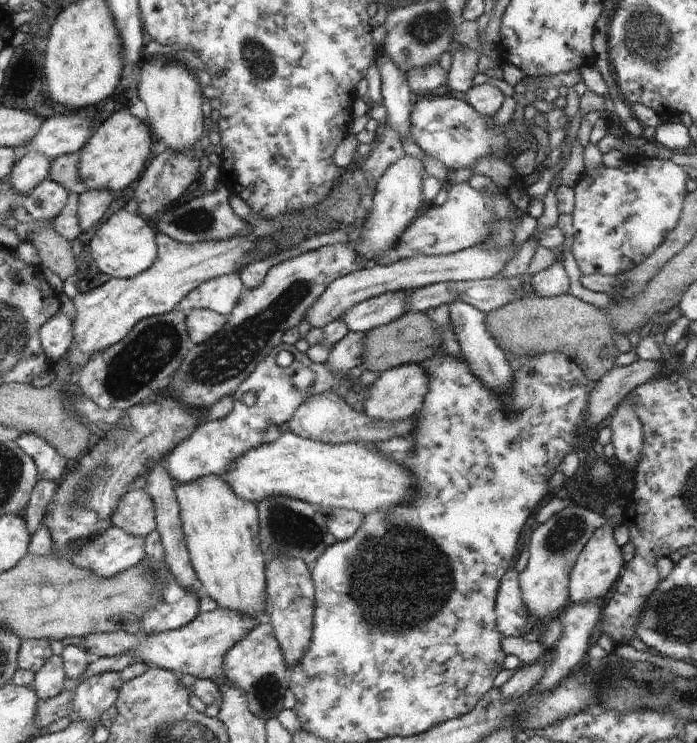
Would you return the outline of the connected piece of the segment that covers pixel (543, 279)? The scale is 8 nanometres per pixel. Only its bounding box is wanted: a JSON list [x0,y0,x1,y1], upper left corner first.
[530,258,570,297]

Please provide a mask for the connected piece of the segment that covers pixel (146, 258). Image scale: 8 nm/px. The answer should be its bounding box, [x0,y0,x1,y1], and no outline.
[90,209,157,279]

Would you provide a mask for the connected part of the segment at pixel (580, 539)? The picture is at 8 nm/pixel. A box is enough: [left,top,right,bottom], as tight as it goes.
[519,504,606,620]

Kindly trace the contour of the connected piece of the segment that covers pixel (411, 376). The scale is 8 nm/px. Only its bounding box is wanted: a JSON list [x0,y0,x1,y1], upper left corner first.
[364,363,429,421]

